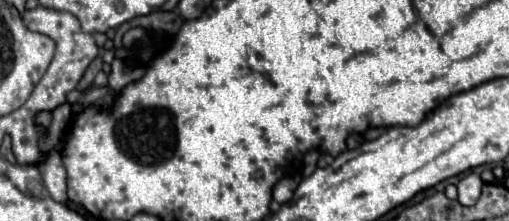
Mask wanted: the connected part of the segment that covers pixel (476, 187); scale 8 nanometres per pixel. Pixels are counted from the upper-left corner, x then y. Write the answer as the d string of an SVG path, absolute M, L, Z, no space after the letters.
M476 173L466 175L460 183L458 183L458 201L460 205L474 205L480 197L482 191L482 179Z

